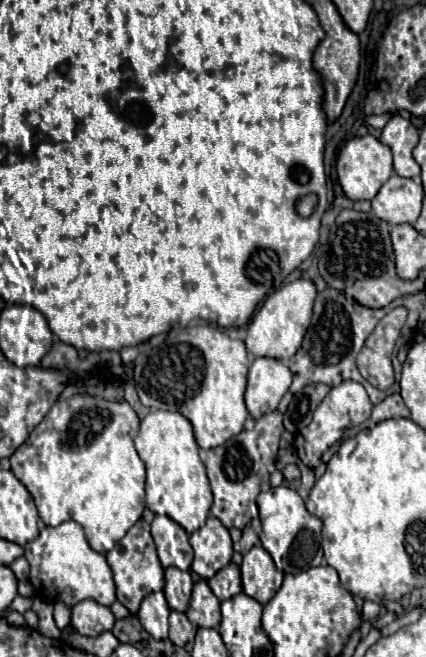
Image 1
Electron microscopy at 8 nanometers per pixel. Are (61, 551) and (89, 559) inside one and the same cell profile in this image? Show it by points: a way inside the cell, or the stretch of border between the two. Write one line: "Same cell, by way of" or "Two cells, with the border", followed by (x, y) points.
Same cell, by way of (75, 552)

